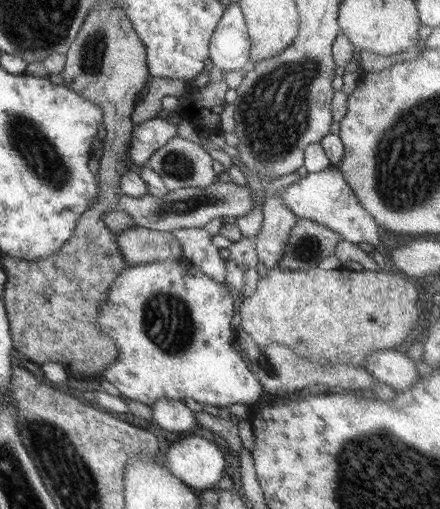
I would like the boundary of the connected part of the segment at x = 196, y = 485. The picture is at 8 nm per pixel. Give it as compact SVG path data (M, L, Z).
M190 437L170 446L165 465L184 485L197 492L217 489L226 472L224 452L215 442L202 437Z

